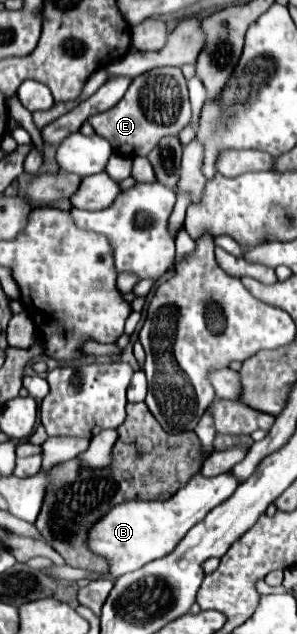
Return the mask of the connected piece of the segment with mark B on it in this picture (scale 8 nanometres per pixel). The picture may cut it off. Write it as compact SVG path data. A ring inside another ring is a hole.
M229 473L209 479L203 475L195 475L183 489L177 491L177 495L167 501L119 503L117 507L113 507L113 511L109 511L109 515L105 515L89 529L89 551L101 555L109 565L109 577L117 579L129 571L143 567L153 559L169 555L173 547L177 547L177 543L185 537L185 533L193 527L191 517L195 517L195 523L199 523L213 507L229 499L229 495L233 495L237 487L237 479L233 479L233 475ZM159 521L163 521L163 525L159 525Z

